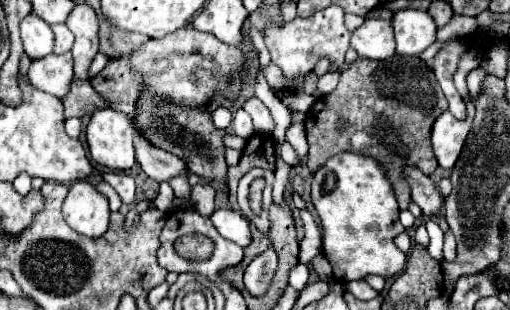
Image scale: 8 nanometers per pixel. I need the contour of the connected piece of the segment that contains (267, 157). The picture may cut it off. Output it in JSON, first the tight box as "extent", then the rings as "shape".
{"extent":[229,132,277,212],"shape":[[[259,132],[251,134],[239,164],[229,168],[229,200],[235,212],[241,212],[237,204],[237,184],[251,168],[269,168],[275,172],[277,158],[275,158],[275,140],[271,134],[259,134]]]}

